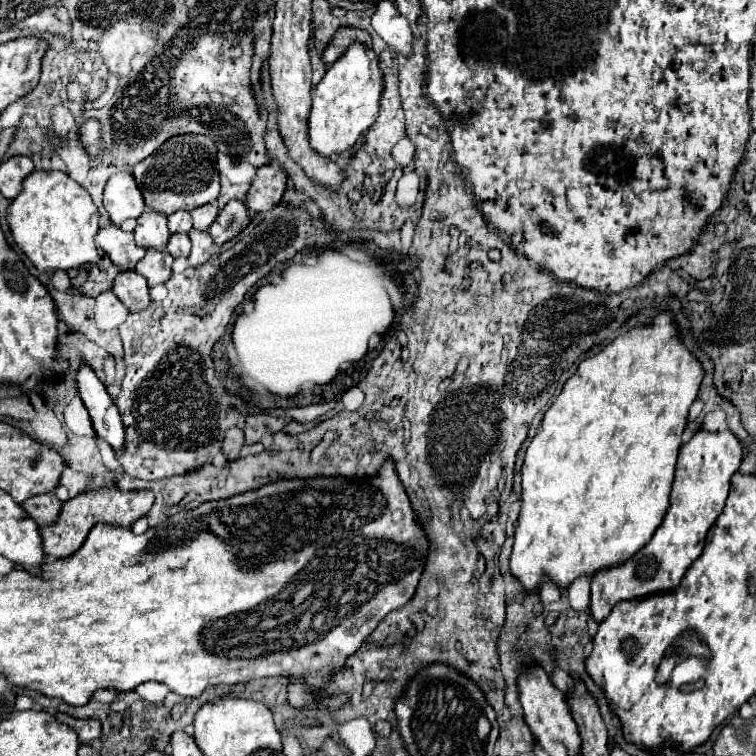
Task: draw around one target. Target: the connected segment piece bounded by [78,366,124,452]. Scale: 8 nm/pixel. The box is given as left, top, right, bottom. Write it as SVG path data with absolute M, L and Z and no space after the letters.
M82 366L78 372L78 388L80 388L80 398L84 406L88 408L92 426L106 444L110 444L116 452L124 450L124 424L118 414L116 404L106 392L106 386L96 378L96 374L88 368Z

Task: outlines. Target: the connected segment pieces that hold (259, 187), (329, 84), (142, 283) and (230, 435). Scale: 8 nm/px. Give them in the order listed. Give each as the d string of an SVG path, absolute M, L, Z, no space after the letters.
M278 164L260 166L246 196L250 214L272 210L274 206L278 206L286 190L286 182L288 174Z
M354 42L344 58L336 60L312 90L312 108L308 116L308 144L312 144L312 150L326 158L350 150L360 134L376 120L380 92L382 72L374 50Z
M120 272L114 280L112 292L130 312L140 312L148 308L152 302L146 278L138 272Z
M230 428L226 432L226 438L222 442L222 454L228 458L228 460L236 460L240 450L244 446L244 432L240 428Z

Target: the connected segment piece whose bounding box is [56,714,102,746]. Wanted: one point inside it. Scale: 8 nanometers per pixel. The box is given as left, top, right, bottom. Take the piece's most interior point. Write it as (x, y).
(88, 731)

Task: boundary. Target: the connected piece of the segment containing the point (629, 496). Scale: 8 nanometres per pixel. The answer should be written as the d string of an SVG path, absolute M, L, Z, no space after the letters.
M668 310L658 312L650 322L636 326L628 330L626 334L614 338L606 348L600 350L600 354L588 356L578 364L578 370L574 376L570 376L554 400L554 404L544 414L544 420L540 424L540 432L534 436L526 450L524 466L522 466L522 510L518 518L518 528L514 534L514 550L510 556L510 572L522 582L526 590L536 588L542 582L542 576L548 574L560 588L566 588L574 582L578 576L592 576L594 572L602 568L616 566L624 560L628 560L632 554L636 554L654 534L654 530L660 526L666 510L668 510L668 498L670 488L674 482L674 468L678 460L678 450L682 446L682 432L686 428L688 420L688 408L698 396L700 382L704 380L704 366L698 362L698 358L684 346L684 340L678 332L678 324L674 314Z

